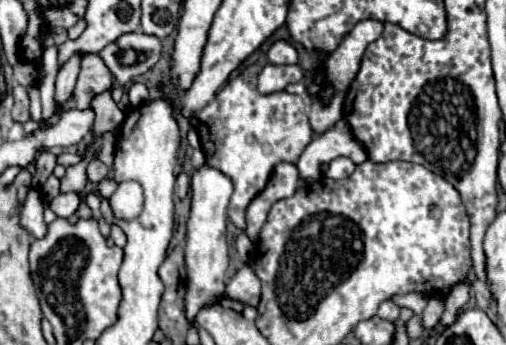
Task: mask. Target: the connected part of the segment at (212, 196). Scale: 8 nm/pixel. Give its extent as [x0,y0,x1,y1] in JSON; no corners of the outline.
[185,164,233,322]

